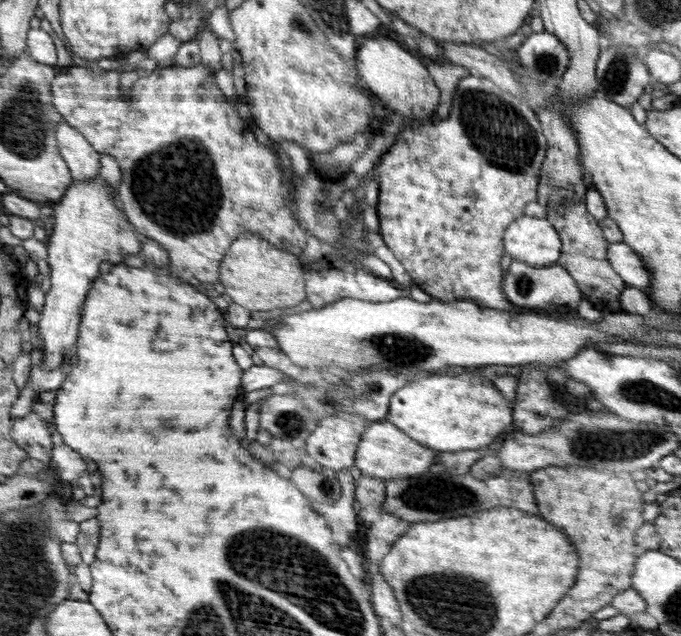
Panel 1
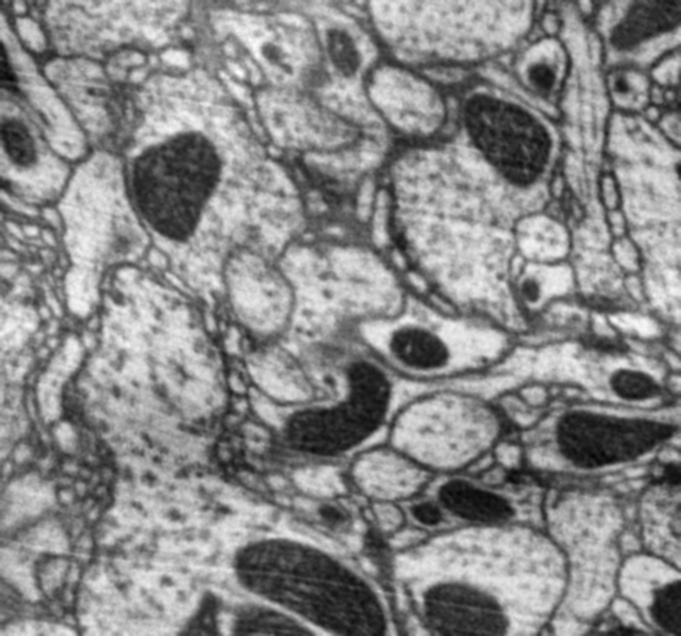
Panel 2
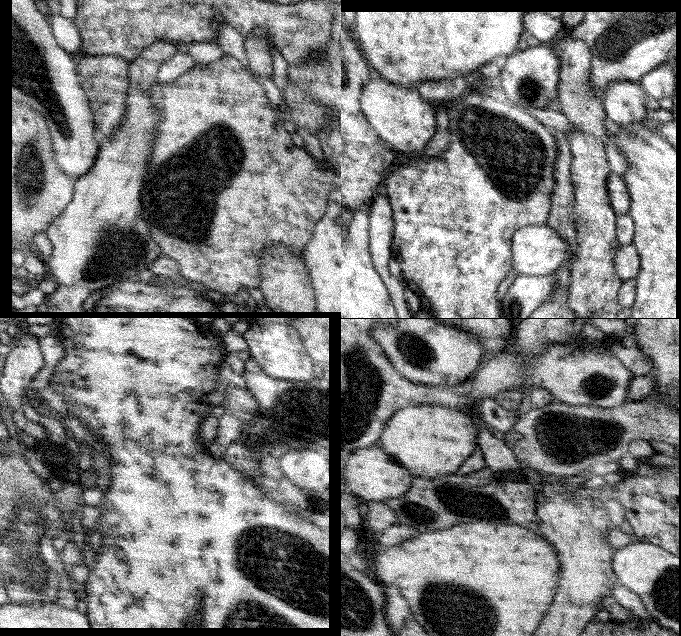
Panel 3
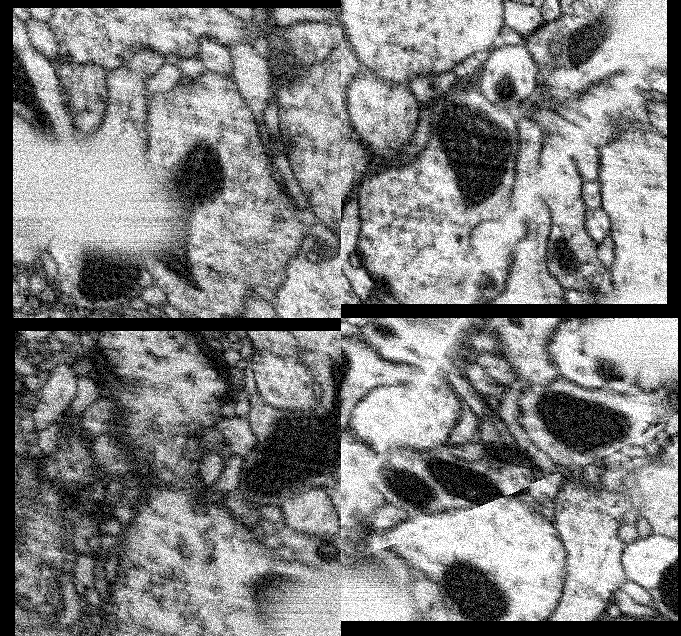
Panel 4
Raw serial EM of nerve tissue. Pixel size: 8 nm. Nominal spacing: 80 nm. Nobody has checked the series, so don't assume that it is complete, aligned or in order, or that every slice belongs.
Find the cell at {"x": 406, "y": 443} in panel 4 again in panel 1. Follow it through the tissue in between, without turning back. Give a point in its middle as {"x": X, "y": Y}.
{"x": 447, "y": 413}

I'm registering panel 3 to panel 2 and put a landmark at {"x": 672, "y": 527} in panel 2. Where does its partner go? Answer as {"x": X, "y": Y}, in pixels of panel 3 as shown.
{"x": 663, "y": 517}

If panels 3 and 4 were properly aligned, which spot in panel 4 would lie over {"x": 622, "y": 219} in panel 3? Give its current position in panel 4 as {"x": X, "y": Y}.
{"x": 589, "y": 187}

